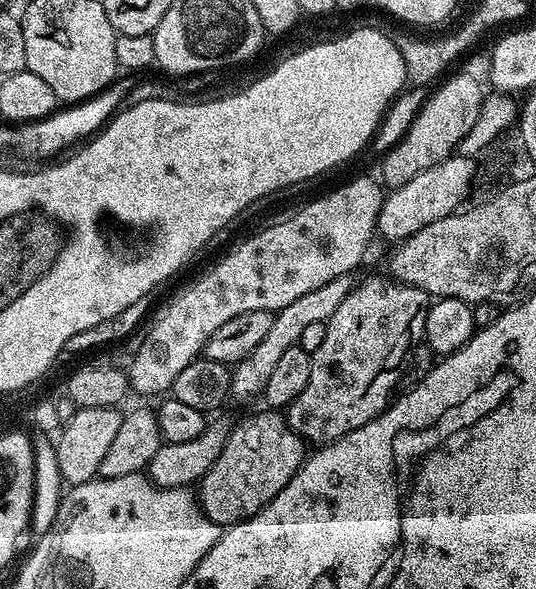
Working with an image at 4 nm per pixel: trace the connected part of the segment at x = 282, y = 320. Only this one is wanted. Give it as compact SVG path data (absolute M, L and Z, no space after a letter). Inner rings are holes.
M348 273L339 275L339 279L331 279L331 283L323 283L323 287L315 287L315 291L307 291L307 295L295 299L295 303L287 303L287 307L276 310L271 331L260 343L255 346L255 351L248 353L245 358L232 366L232 377L228 396L234 401L249 401L252 397L260 398L267 387L267 375L271 375L271 370L275 368L279 358L286 353L287 347L298 344L303 335L303 327L311 323L328 321L331 315L335 315L335 307L343 303L343 299L353 289L354 278Z

